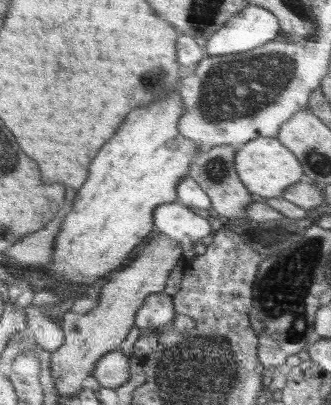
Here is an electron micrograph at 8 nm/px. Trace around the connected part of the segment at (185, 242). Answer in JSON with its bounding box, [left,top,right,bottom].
[154,202,214,261]

